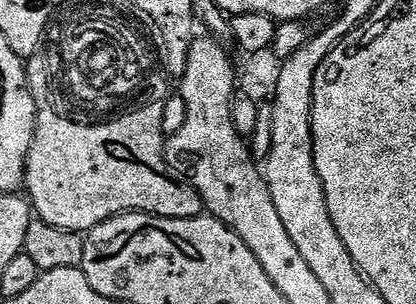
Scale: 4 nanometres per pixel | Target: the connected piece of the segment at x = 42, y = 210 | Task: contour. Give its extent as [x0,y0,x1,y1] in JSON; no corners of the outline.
[23,52,205,235]

